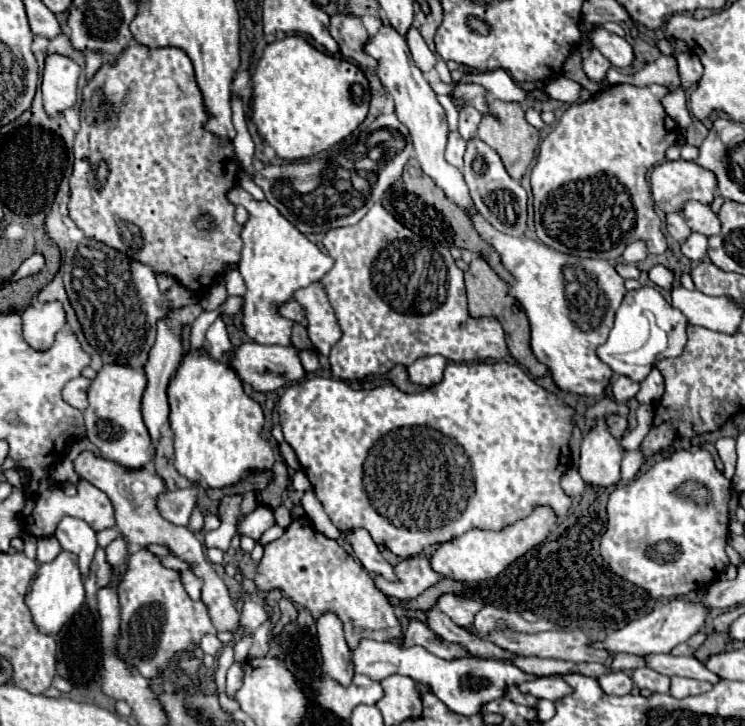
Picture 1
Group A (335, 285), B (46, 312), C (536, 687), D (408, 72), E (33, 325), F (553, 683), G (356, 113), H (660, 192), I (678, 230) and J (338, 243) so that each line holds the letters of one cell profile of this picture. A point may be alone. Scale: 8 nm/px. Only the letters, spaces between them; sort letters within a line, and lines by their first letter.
A J
B E
C F
D
G
H
I

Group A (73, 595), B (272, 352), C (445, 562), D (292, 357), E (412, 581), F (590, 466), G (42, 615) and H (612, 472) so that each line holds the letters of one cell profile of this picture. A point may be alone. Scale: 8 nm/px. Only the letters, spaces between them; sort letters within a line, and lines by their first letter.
A G
B D
C
E
F H

